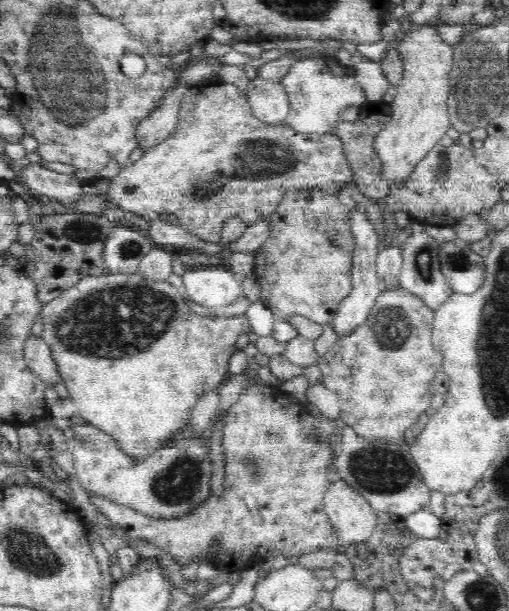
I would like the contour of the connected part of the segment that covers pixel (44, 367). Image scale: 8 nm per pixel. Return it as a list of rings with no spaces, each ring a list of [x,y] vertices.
[[[34,335],[24,342],[23,352],[26,365],[45,383],[58,382],[58,369],[51,354],[50,346]]]

